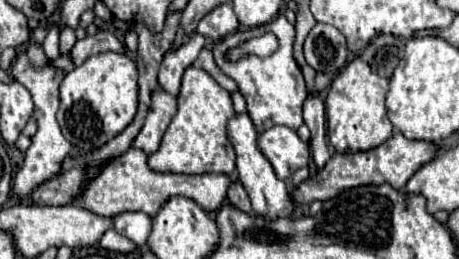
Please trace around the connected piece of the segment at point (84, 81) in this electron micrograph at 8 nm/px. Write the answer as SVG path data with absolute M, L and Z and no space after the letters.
M120 52L90 56L82 66L68 72L60 84L58 124L64 138L72 144L72 154L86 156L102 148L120 134L134 118L138 108L138 68L132 58Z

